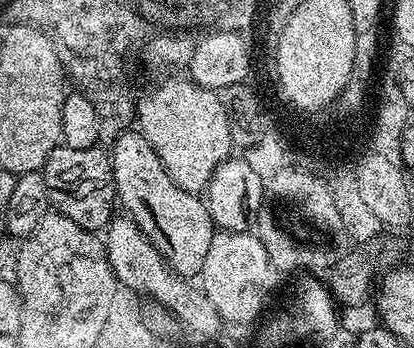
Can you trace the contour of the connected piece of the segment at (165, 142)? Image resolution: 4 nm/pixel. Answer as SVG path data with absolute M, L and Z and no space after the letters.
M176 78L172 84L166 84L155 104L146 101L135 117L135 124L147 142L151 142L155 154L159 154L159 162L163 162L167 174L188 192L204 193L214 170L230 159L234 151L220 95L188 78Z

